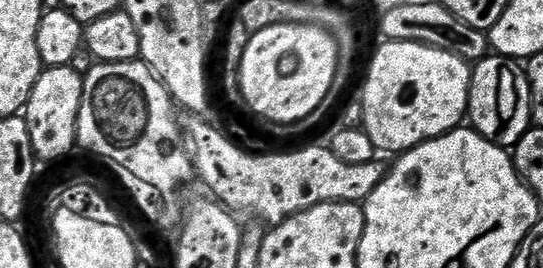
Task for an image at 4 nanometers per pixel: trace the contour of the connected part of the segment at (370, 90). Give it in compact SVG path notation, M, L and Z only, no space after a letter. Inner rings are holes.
M415 42L382 43L382 48L373 56L369 73L365 76L365 89L359 95L363 108L365 133L377 147L378 153L400 154L428 140L452 132L466 119L469 110L469 87L473 77L470 61L459 58L447 50L423 46Z

